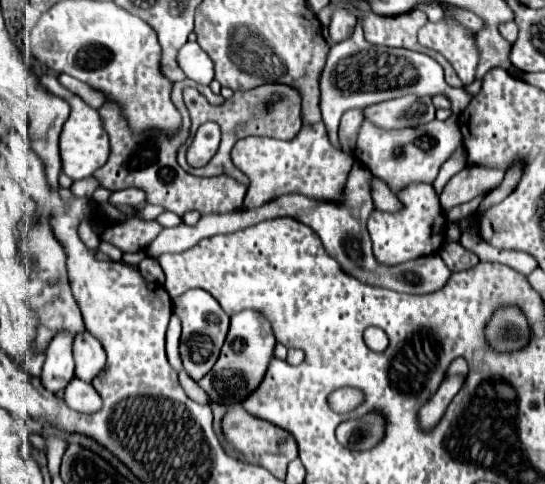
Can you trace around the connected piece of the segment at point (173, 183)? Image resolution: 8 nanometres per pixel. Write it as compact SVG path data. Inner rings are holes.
M189 78L173 84L171 100L173 100L175 108L179 110L179 114L183 116L183 122L177 128L177 132L171 134L171 136L167 136L167 138L165 138L163 132L157 132L157 130L133 132L133 128L129 126L127 118L123 116L123 106L119 106L117 102L105 102L99 108L99 112L101 112L105 130L107 130L109 140L111 140L111 156L109 156L107 164L103 168L99 168L97 174L93 174L93 176L97 178L97 182L103 188L107 188L111 192L135 186L135 188L139 188L139 190L145 192L145 202L147 204L157 204L163 210L171 210L171 212L175 212L179 216L183 216L187 210L197 210L199 214L239 210L243 206L243 198L247 194L247 186L245 184L241 184L235 178L225 176L225 174L223 176L215 176L215 178L197 178L197 176L191 176L175 160L175 146L179 146L179 140L183 140L187 136L187 132L189 132L187 128L191 126L187 108L185 108L183 98L181 98L181 90L185 86L193 86L197 90L211 92L209 86L197 84L197 82L189 80Z

